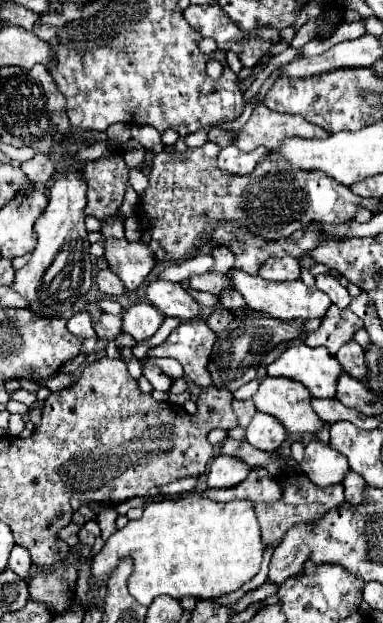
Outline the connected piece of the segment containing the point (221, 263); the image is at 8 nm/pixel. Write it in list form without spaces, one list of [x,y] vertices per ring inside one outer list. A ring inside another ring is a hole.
[[[212,247],[210,255],[214,257],[214,267],[210,269],[212,273],[222,273],[222,275],[224,275],[224,273],[228,273],[230,267],[234,265],[234,255],[232,255],[232,251],[226,249],[226,247]]]

